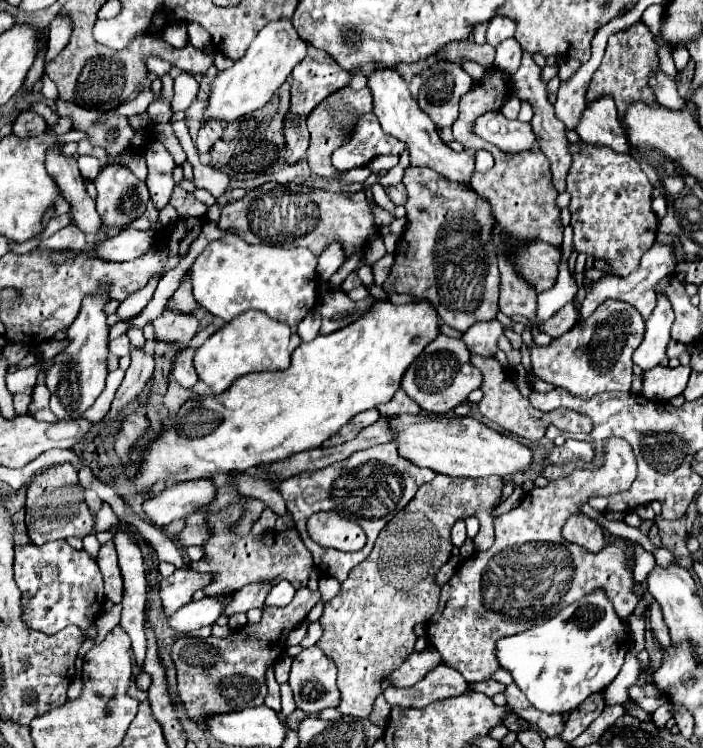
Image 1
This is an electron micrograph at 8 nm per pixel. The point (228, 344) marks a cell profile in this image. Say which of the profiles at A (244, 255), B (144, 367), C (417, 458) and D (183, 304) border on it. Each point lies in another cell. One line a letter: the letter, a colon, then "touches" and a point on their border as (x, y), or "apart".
A: touches (264, 312)
B: apart
C: apart
D: apart

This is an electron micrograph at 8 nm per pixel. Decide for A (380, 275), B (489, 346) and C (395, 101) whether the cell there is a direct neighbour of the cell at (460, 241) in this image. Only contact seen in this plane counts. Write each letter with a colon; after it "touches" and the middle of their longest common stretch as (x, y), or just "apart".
A: touches (390, 270)
B: touches (481, 321)
C: touches (440, 174)

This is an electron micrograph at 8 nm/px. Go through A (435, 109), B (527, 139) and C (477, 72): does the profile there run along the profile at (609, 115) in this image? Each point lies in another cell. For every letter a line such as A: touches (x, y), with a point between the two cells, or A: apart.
A: apart
B: apart
C: apart

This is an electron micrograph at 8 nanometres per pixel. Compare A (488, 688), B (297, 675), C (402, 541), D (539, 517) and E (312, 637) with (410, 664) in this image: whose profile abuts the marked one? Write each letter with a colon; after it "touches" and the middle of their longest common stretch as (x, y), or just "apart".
A: apart
B: apart
C: touches (392, 669)
D: touches (436, 650)
E: apart

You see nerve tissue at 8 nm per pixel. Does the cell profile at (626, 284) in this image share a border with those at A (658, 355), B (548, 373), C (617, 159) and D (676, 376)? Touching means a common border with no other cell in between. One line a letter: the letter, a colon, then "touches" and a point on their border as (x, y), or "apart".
A: touches (654, 306)
B: touches (618, 300)
C: touches (635, 268)
D: apart

